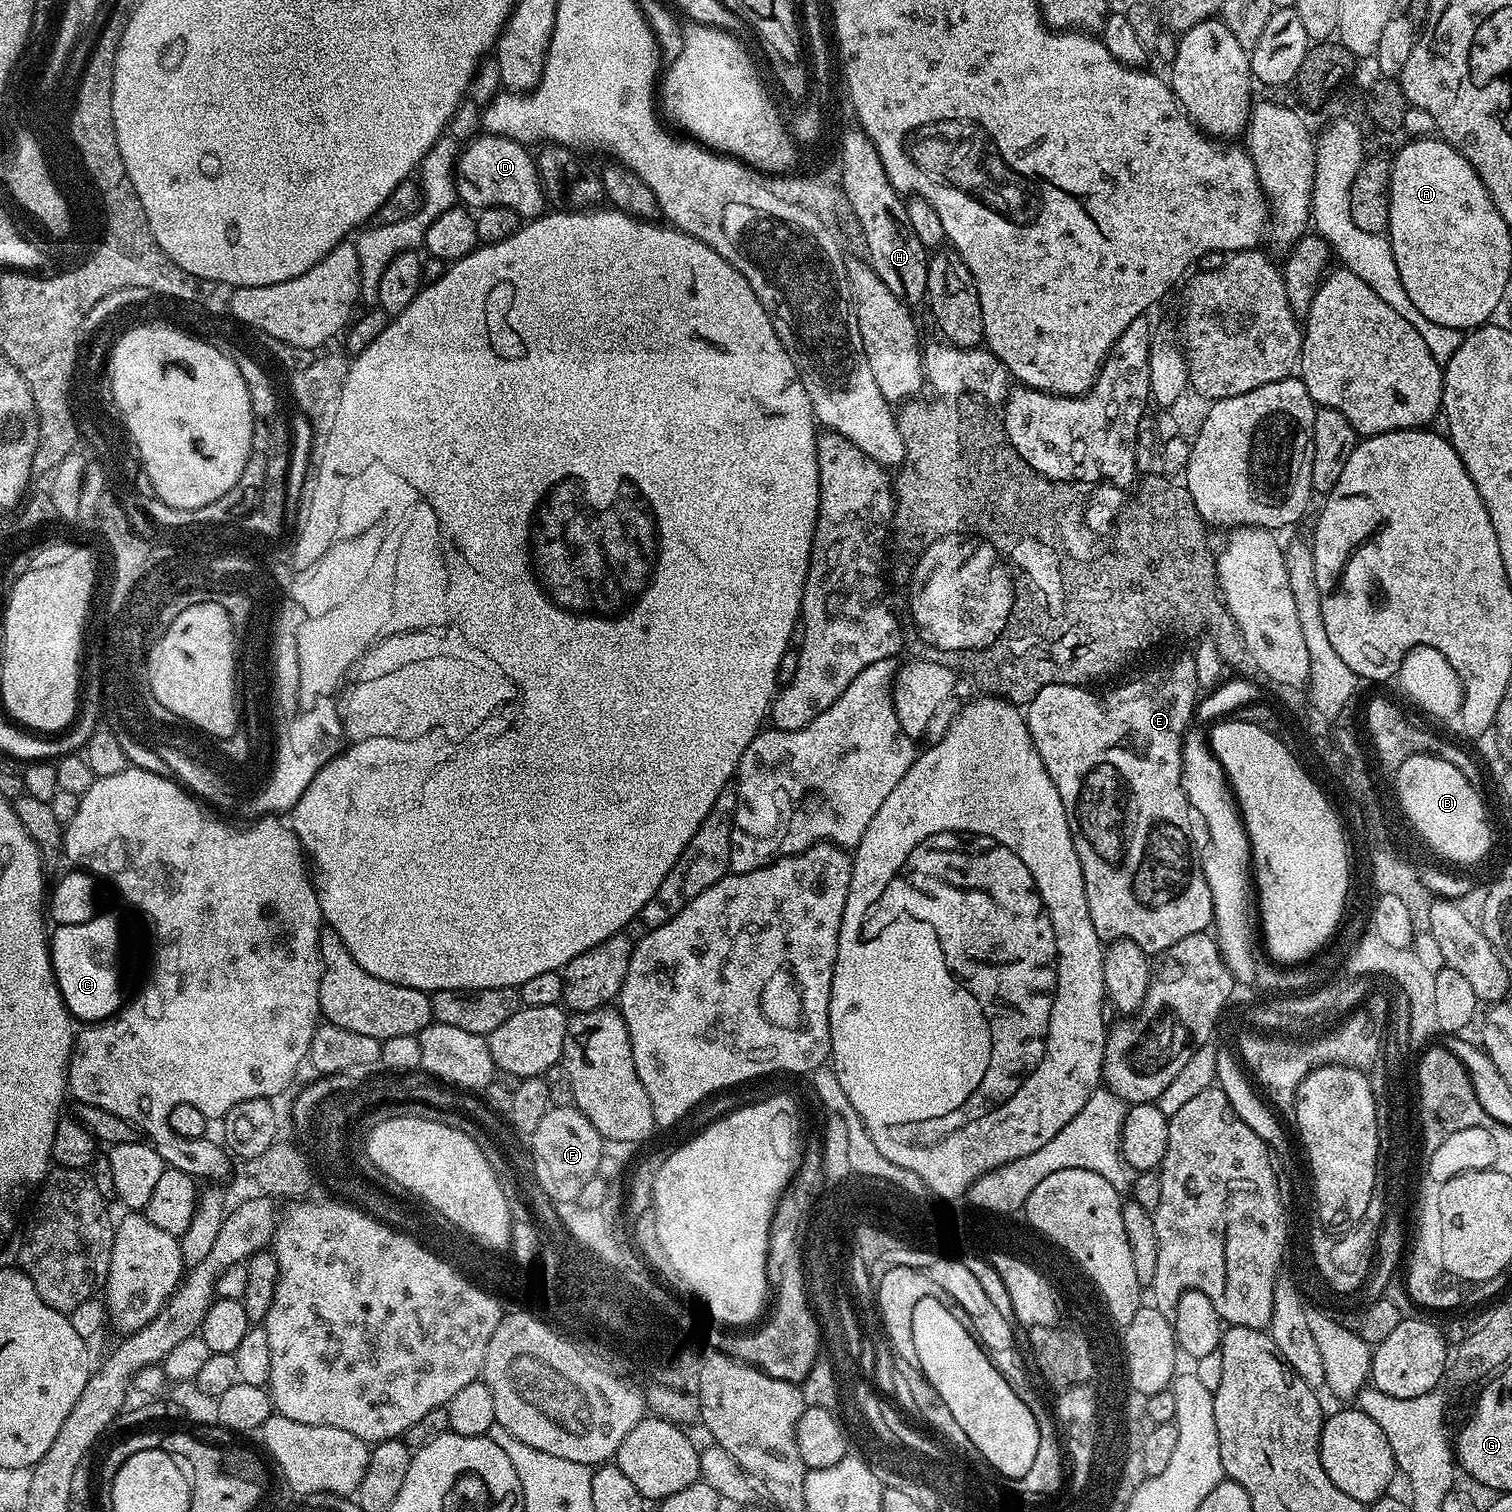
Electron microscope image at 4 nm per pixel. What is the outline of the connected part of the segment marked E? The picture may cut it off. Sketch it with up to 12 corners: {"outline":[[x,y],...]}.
{"outline":[[1191,654],[1105,696],[1042,686],[1030,738],[1102,942],[1213,927],[1192,845]]}

